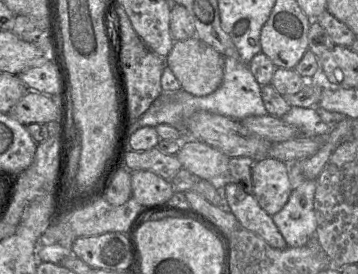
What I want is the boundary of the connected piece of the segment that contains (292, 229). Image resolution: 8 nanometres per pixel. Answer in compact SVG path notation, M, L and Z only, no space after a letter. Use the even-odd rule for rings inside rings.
M302 160L289 164L289 178L292 189L289 199L285 206L272 216L272 219L289 247L301 247L316 236L314 197L317 182L304 177L302 174Z

